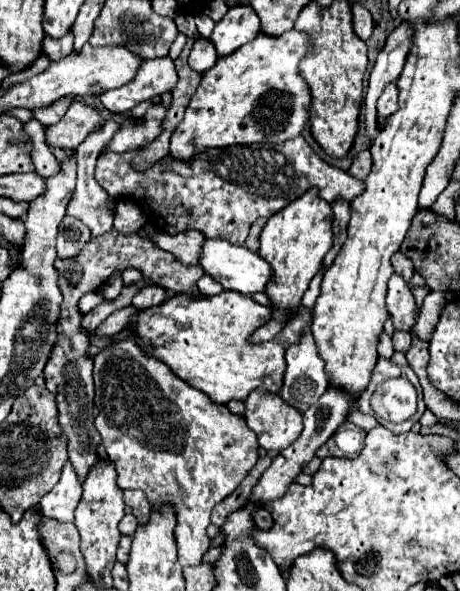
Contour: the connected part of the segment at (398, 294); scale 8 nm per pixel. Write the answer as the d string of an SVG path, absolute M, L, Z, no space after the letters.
M393 274L389 280L389 292L387 292L387 310L391 314L395 330L402 329L409 331L417 312L415 312L415 296L411 294L407 282L399 276Z

